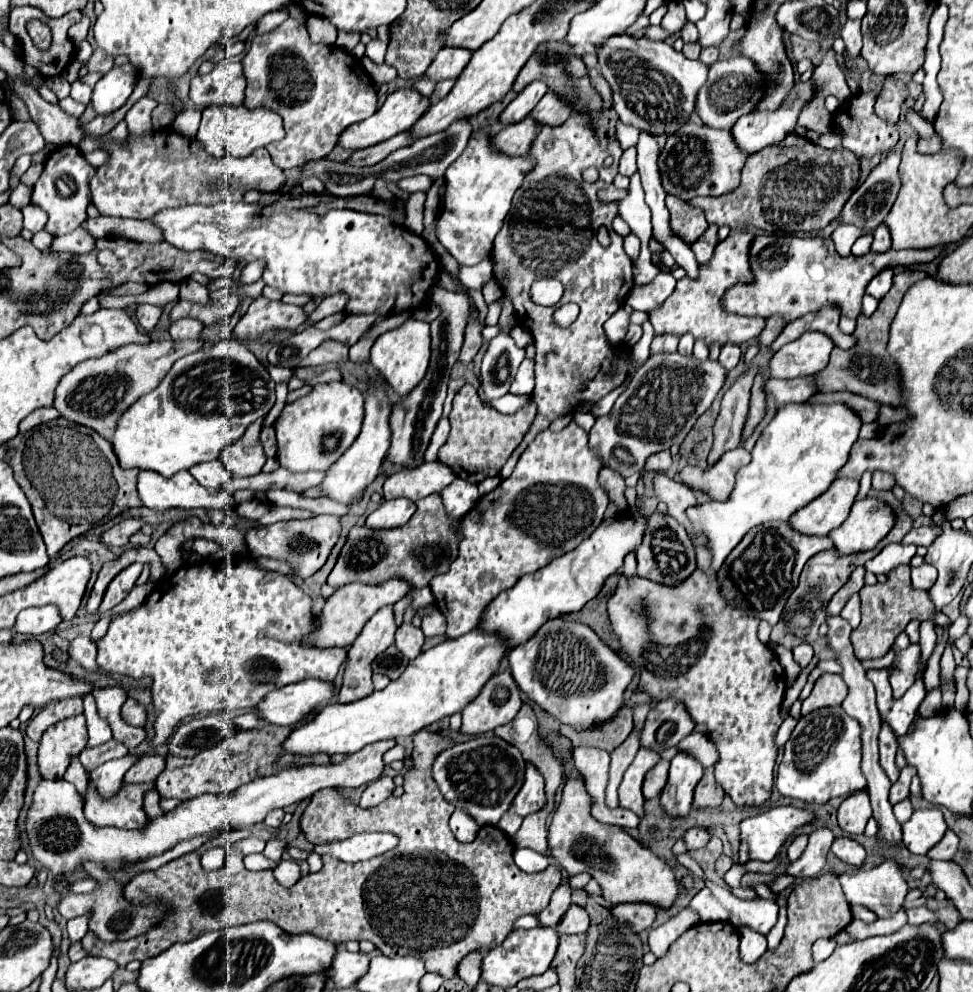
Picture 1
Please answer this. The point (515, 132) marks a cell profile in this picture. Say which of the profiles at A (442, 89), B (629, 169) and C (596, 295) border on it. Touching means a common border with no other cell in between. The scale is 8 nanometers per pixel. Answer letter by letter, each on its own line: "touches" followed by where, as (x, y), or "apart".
A: apart
B: apart
C: touches (533, 140)

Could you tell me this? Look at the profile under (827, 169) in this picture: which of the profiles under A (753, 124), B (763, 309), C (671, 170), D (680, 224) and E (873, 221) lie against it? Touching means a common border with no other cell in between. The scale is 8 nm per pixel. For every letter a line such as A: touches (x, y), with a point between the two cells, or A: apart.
A: touches (772, 144)
B: touches (773, 234)
C: touches (728, 190)
D: touches (702, 211)
E: touches (846, 202)

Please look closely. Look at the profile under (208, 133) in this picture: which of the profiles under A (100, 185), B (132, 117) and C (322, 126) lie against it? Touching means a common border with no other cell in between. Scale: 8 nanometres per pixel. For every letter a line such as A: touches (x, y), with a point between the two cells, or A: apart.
A: touches (225, 156)
B: apart
C: touches (276, 113)

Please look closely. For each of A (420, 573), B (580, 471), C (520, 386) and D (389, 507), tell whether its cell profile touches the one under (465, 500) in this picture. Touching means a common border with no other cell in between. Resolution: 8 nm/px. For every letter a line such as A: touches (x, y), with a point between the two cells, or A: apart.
A: touches (445, 509)
B: touches (470, 510)
C: apart
D: apart

